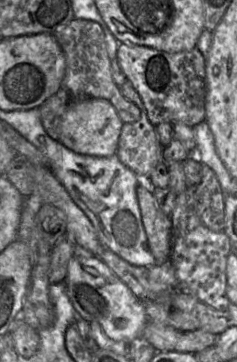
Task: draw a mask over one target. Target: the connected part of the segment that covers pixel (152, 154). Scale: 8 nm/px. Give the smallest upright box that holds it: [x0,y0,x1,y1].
[116,80,162,180]

